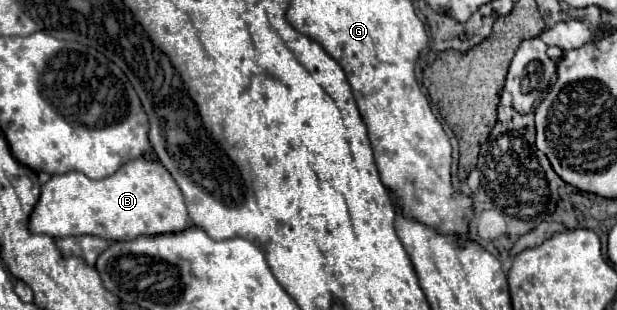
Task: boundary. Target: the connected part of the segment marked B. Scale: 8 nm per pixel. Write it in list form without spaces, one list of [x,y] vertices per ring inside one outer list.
[[[136,158],[104,180],[90,180],[82,172],[50,176],[30,214],[28,230],[50,238],[92,234],[116,242],[132,240],[142,234],[180,232],[188,224],[190,218],[184,196],[170,172],[156,160]]]

